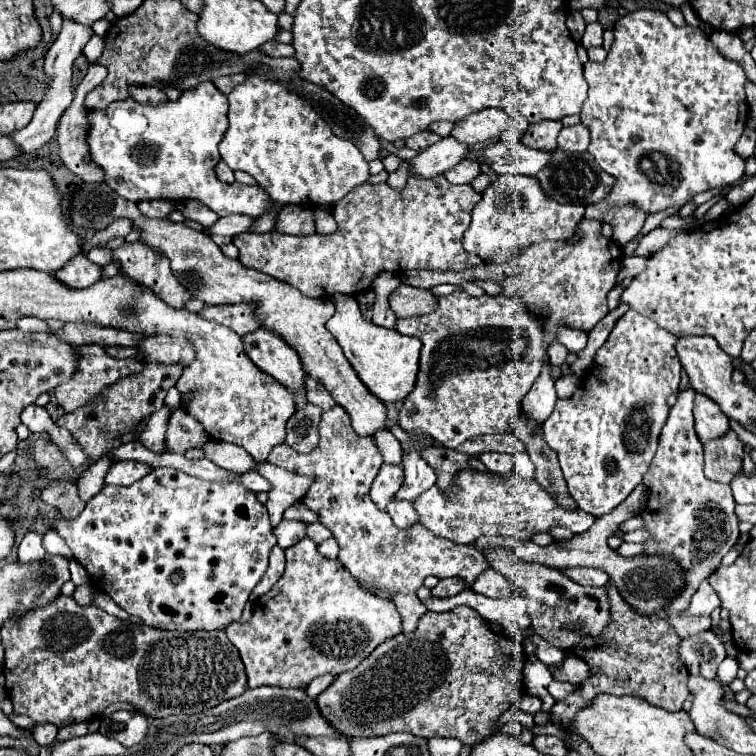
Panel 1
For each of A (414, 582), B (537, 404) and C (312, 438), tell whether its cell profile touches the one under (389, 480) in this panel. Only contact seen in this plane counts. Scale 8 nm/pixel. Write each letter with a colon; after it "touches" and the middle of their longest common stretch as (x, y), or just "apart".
A: touches (369, 492)
B: apart
C: apart

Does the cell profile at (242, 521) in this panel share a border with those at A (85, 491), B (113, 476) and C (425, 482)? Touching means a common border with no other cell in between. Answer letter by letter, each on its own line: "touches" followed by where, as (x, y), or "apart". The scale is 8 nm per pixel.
A: touches (96, 495)
B: touches (130, 484)
C: apart

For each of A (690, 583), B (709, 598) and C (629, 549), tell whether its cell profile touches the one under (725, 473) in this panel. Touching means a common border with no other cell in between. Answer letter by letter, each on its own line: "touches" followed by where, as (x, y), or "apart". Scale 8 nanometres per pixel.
A: touches (703, 468)
B: apart
C: apart

